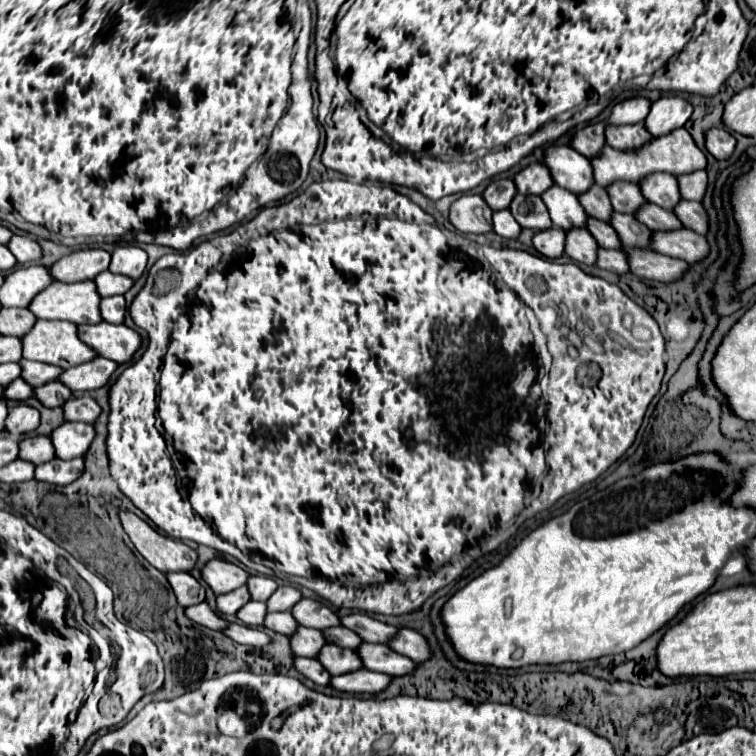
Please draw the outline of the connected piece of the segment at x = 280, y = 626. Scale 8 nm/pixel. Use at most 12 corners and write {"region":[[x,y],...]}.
{"region":[[268,612],[264,626],[290,636],[298,624],[290,612]]}

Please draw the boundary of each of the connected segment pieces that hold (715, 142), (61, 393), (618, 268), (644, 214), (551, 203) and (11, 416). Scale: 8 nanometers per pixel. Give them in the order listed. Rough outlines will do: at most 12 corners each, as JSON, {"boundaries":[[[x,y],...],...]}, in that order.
{"boundaries":[[[724,128],[706,130],[706,150],[726,160],[736,138]],[[54,380],[34,390],[46,408],[62,406],[70,390]],[[598,248],[596,266],[616,274],[628,272],[624,252]],[[642,204],[634,218],[650,230],[682,228],[670,210]],[[554,184],[544,200],[556,228],[584,226],[588,214],[572,192]],[[14,406],[8,412],[4,430],[28,434],[40,424],[32,406]]]}

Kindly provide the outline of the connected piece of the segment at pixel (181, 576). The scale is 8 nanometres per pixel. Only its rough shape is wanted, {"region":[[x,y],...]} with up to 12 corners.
{"region":[[168,572],[180,606],[204,602],[204,588],[188,572]]}

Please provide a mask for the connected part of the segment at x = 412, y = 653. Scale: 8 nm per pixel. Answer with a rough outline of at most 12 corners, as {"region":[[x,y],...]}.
{"region":[[410,628],[386,642],[414,662],[428,658],[426,638]]}

